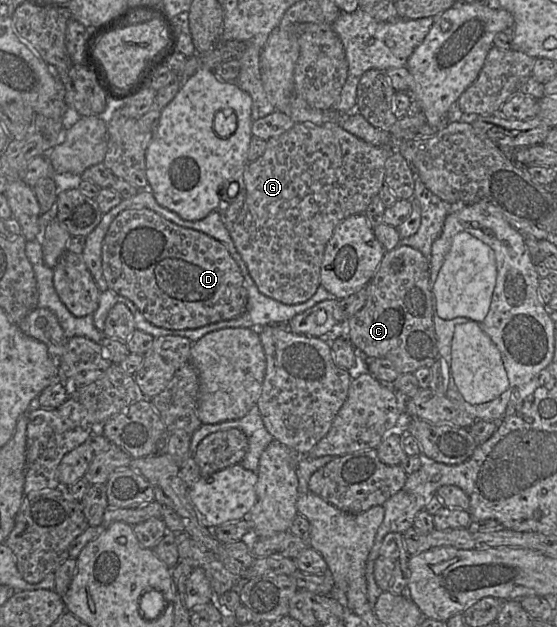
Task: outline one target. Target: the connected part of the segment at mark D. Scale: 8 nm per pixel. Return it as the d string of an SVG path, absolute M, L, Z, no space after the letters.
M130 208L111 222L102 244L103 277L108 289L132 301L144 318L170 330L196 329L241 315L247 304L244 278L226 245L195 229L177 225L148 208Z

